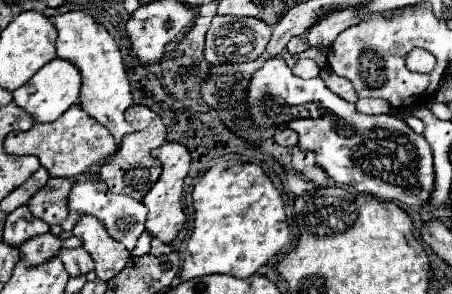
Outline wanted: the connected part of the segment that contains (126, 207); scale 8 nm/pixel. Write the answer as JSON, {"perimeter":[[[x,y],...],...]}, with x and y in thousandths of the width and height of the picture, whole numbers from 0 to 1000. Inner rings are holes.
{"perimeter":[[[173,619],[159,633],[159,653],[150,667],[150,741],[142,748],[137,776],[142,782],[159,782],[164,762],[168,762],[168,721],[190,721],[190,728],[204,728],[212,741],[221,741],[239,782],[239,796],[270,823],[288,857],[301,844],[301,816],[310,810],[310,796],[323,782],[319,776],[319,755],[323,755],[323,714],[319,714],[319,694],[288,673],[288,667],[265,667],[265,660],[248,660],[243,646],[226,639],[226,626],[212,639],[208,626],[199,619]]]}

